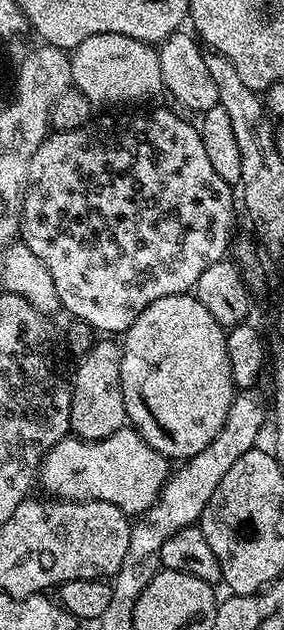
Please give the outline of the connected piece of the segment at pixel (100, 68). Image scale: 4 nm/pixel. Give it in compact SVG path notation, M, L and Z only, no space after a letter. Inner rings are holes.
M115 32L87 36L83 44L71 51L71 76L73 86L83 96L87 96L90 104L97 102L101 108L117 108L120 102L141 102L152 94L162 93L161 73L159 72L159 56L150 43L140 42L131 36L123 36Z

